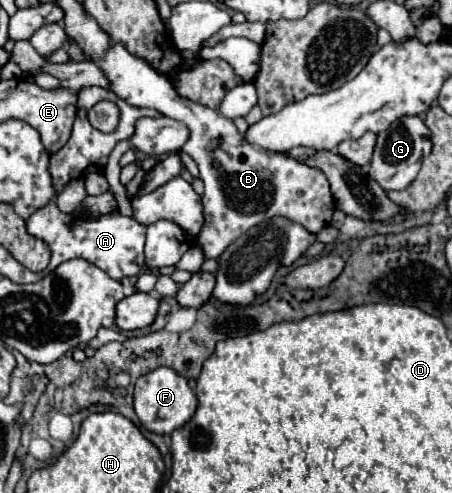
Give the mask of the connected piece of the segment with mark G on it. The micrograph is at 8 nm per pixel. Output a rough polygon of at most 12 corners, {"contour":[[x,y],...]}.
{"contour":[[401,117],[377,135],[369,175],[405,189],[431,153],[431,131]]}

